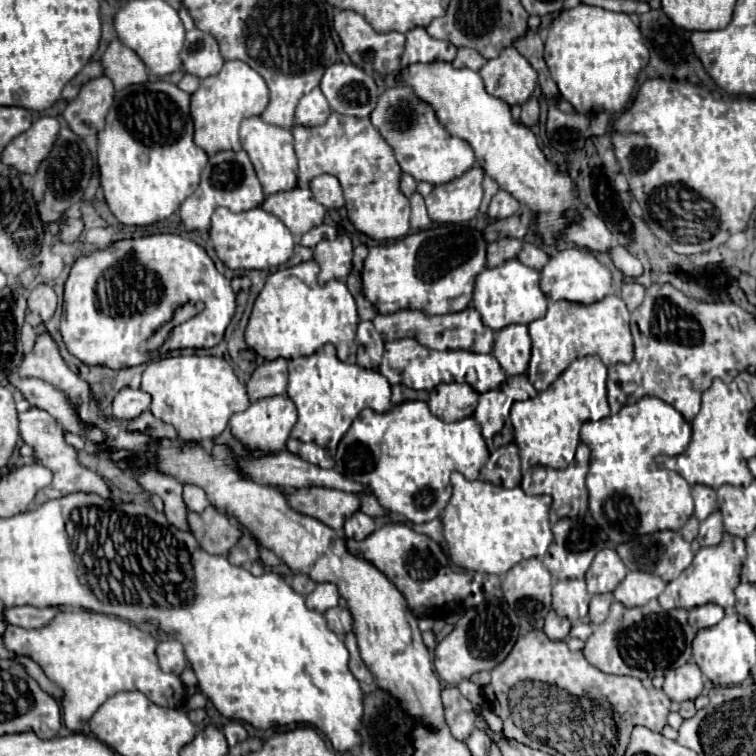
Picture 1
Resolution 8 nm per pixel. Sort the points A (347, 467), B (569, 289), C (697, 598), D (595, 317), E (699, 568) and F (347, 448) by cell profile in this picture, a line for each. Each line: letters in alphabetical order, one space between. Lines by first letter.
A F
B
C E
D

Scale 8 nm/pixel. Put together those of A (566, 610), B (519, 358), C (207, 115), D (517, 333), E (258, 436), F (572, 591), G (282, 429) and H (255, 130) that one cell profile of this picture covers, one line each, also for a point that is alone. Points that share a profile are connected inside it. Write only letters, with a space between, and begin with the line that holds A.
A F
B D
C
E G
H

